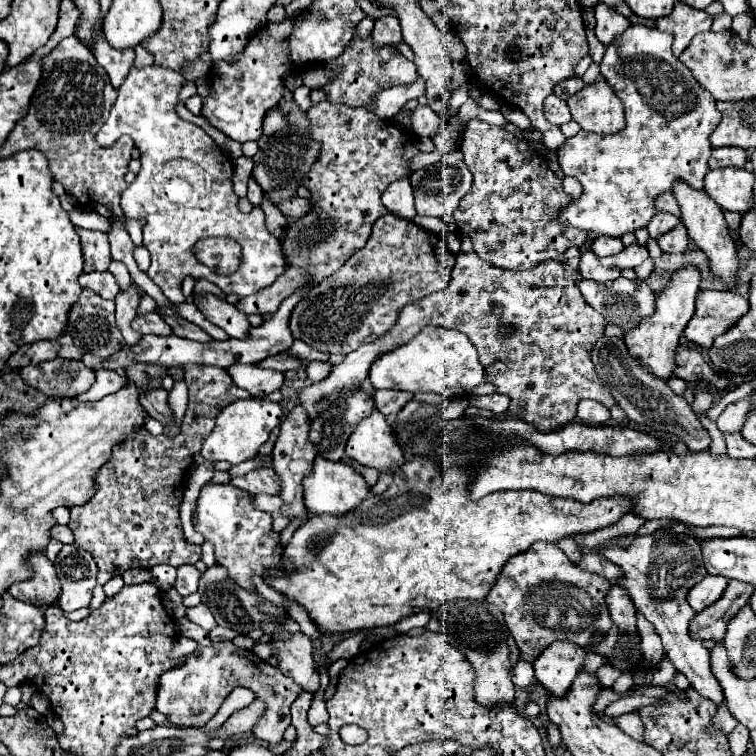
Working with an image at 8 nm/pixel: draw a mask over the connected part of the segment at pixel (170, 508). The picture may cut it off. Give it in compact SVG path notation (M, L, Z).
M187 365L185 383L189 387L189 407L181 425L181 435L153 437L147 429L139 429L133 439L113 447L113 457L97 475L97 493L81 507L71 509L69 529L75 535L75 547L89 551L99 567L111 575L123 575L127 569L151 569L157 563L173 567L197 563L201 547L183 537L179 519L179 501L183 481L193 463L193 455L201 451L203 439L213 431L217 413L237 399L249 399L245 389L233 385L229 373L221 367Z

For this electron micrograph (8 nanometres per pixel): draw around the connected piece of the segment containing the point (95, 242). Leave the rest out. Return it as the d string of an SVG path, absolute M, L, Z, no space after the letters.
M79 227L75 231L81 239L81 249L83 249L83 259L85 259L83 273L107 271L107 267L111 263L107 235L103 231L87 231L87 229L79 229Z

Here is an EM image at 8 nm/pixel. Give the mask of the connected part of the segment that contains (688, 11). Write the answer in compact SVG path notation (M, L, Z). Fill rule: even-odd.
M677 1L667 17L659 17L655 21L655 27L659 31L669 31L675 35L673 53L679 57L683 49L691 43L693 35L711 29L711 15L701 9L693 9L683 1Z

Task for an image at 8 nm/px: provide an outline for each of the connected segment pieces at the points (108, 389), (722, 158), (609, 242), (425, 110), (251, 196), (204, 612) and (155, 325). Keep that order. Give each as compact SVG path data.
M99 369L95 377L97 379L95 379L93 387L87 393L79 395L81 401L101 401L105 395L119 391L127 383L127 377L121 377L121 375L117 375L115 371L109 371L109 369Z
M719 147L719 149L713 149L713 155L709 159L709 169L719 169L719 167L745 167L745 163L747 163L747 151L745 149Z
M597 237L591 245L591 249L599 255L599 257L605 257L605 255L615 255L623 249L623 243L621 239L615 239L615 237Z
M419 105L413 111L411 121L413 121L411 127L419 137L435 137L441 131L441 127L445 127L445 119L427 105Z
M249 179L249 193L247 193L247 199L251 201L253 207L261 207L263 191L261 191L261 187L255 187L255 181L253 181L253 179Z
M195 605L195 607L187 607L185 609L185 617L189 619L189 621L193 621L193 623L197 623L197 625L201 625L203 629L207 629L207 631L211 631L217 623L215 623L215 619L213 619L213 615L211 615L211 611L205 607L205 605Z
M151 311L151 313L145 313L145 315L137 315L133 319L133 329L141 335L171 335L171 327L161 319L161 315L157 311Z

